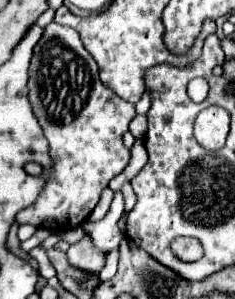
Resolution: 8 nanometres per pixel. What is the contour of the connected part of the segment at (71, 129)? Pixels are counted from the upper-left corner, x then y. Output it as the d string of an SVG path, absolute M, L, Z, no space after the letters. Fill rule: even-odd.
M51 22L45 28L41 40L33 50L33 58L29 66L29 102L49 140L51 156L55 158L55 178L47 182L35 206L29 206L17 214L17 224L19 226L31 224L35 228L65 232L81 226L87 220L87 216L93 212L93 208L99 202L101 190L109 184L111 178L121 174L123 168L127 166L129 148L123 146L121 136L127 132L129 122L135 118L135 104L119 98L115 92L107 90L99 82L97 64L91 58L91 54L83 48L77 30L69 26L61 26L57 22Z

